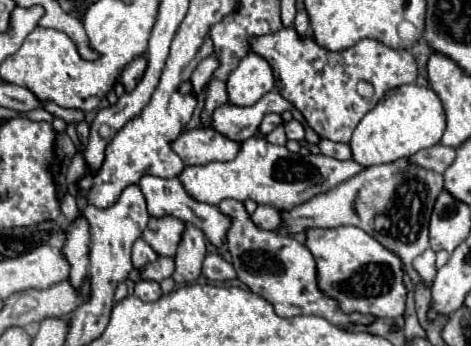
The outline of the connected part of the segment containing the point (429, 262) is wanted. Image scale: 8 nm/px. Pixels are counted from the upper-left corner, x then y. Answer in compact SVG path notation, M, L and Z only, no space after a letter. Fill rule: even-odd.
M431 249L423 251L423 255L413 259L413 269L421 275L421 283L425 287L431 287L431 283L435 281L437 275L437 267L435 267L435 253Z

